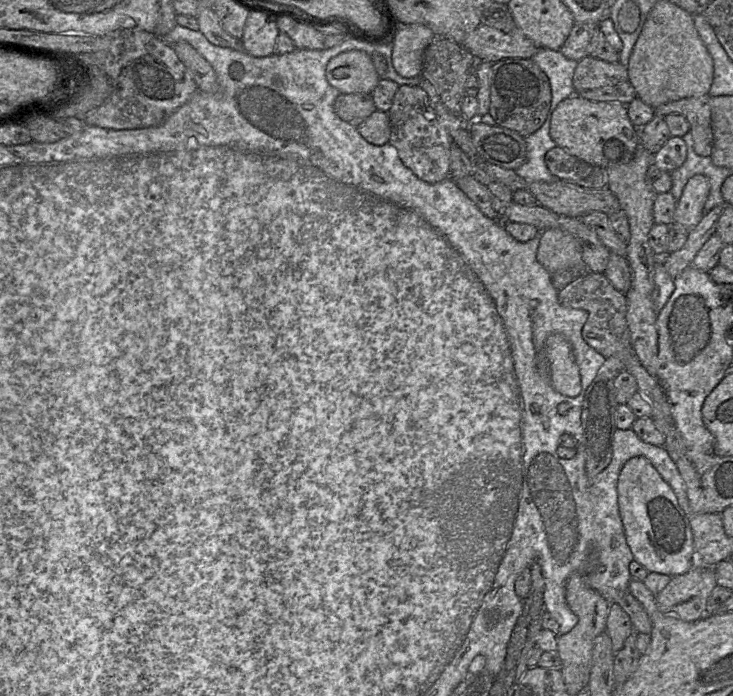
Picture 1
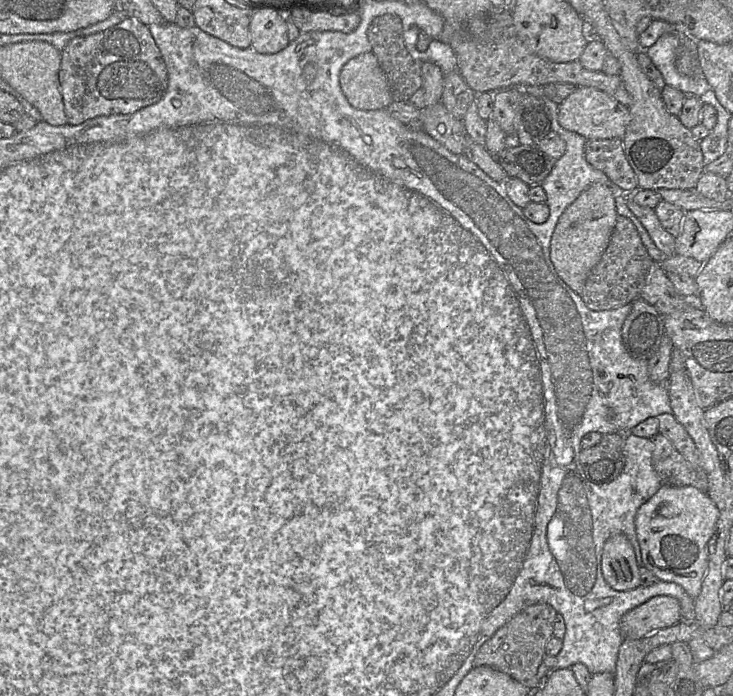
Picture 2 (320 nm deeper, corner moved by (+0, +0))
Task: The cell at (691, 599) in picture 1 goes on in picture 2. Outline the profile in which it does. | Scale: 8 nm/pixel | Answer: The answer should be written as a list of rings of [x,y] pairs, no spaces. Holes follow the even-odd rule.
[[[655,596],[627,612],[620,621],[624,639],[641,639],[681,621],[679,601],[673,596]]]

